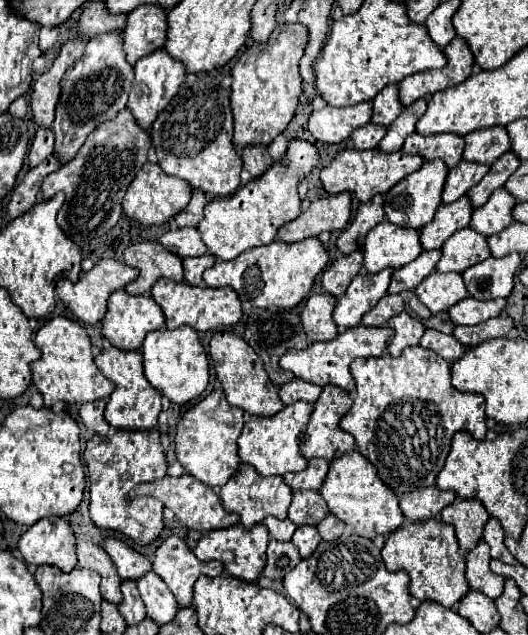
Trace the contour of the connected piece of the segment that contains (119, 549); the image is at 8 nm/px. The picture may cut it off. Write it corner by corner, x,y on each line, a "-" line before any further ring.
105,539
105,547
107,555
113,559
119,575
123,581
131,579
131,581
139,581
143,575
147,575
151,571
151,561
143,555
139,555
135,549
127,547
123,541
119,539

